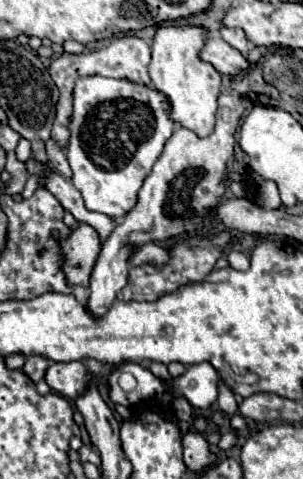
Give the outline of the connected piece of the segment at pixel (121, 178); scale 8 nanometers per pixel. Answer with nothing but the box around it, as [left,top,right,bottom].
[67,76,173,220]

